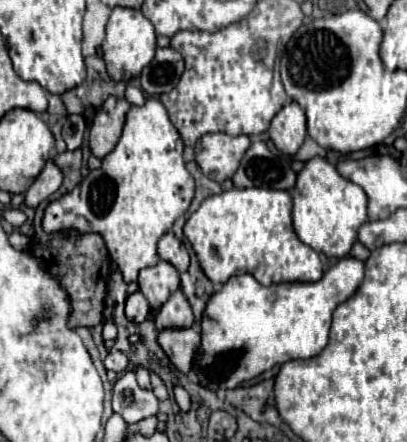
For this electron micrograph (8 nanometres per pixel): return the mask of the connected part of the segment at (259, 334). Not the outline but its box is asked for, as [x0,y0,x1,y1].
[191,258,363,390]

